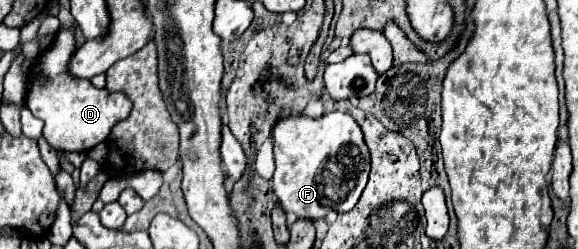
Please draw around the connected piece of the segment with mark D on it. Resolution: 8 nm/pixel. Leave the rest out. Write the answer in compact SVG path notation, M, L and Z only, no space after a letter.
M74 28L58 30L56 42L40 54L40 66L32 70L32 76L46 76L48 82L28 88L26 106L30 112L44 122L44 138L52 148L70 150L70 152L88 152L96 144L106 142L114 124L124 120L130 114L130 100L122 92L98 90L90 80L72 78L66 72L68 60L74 54Z

